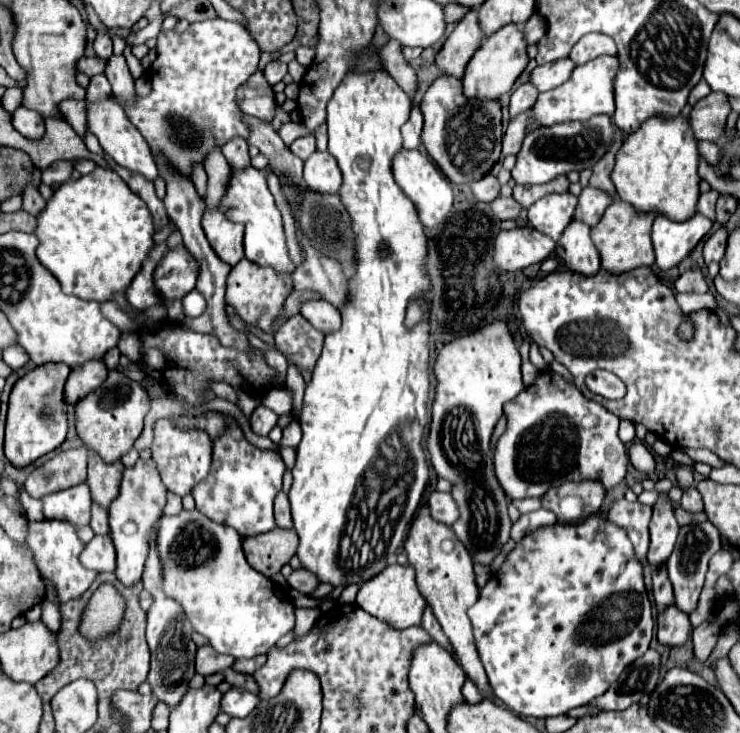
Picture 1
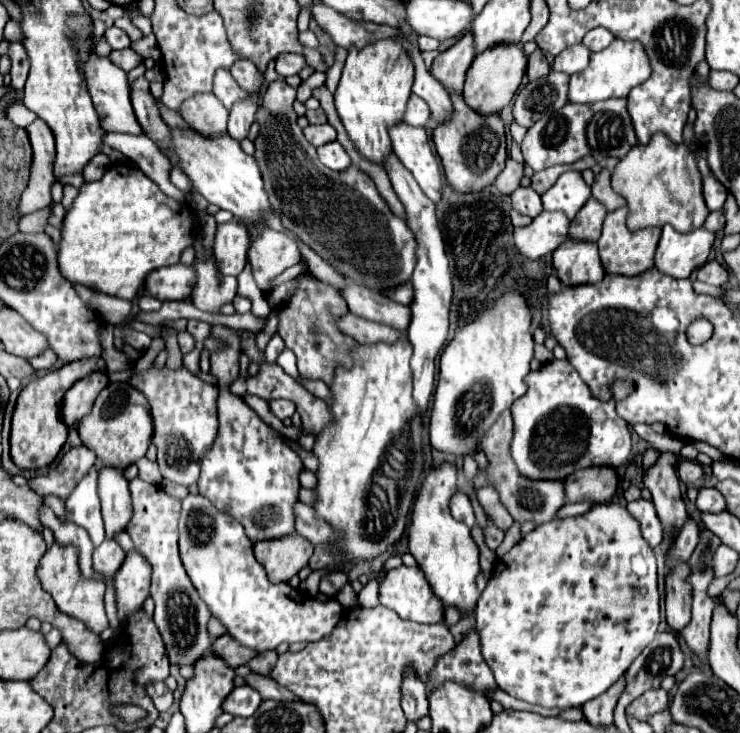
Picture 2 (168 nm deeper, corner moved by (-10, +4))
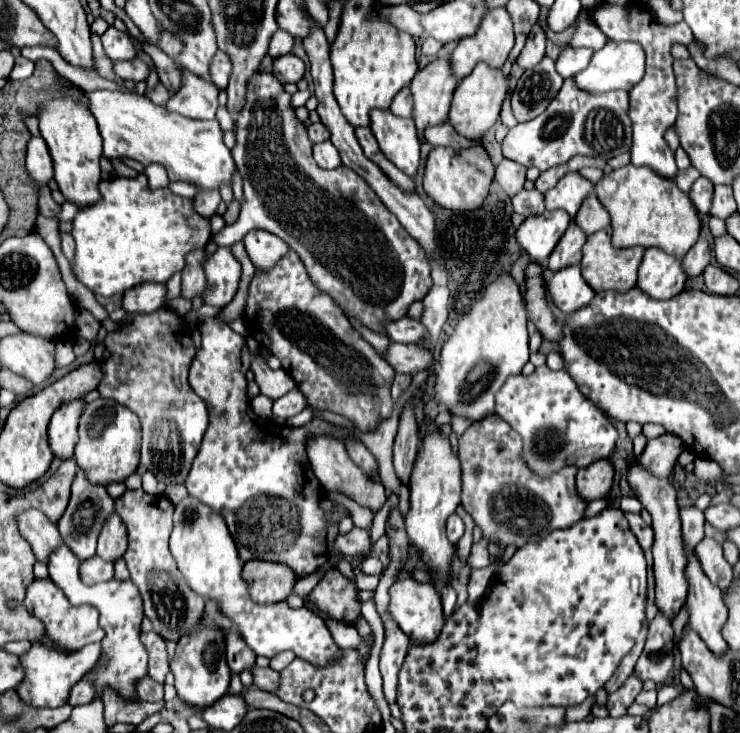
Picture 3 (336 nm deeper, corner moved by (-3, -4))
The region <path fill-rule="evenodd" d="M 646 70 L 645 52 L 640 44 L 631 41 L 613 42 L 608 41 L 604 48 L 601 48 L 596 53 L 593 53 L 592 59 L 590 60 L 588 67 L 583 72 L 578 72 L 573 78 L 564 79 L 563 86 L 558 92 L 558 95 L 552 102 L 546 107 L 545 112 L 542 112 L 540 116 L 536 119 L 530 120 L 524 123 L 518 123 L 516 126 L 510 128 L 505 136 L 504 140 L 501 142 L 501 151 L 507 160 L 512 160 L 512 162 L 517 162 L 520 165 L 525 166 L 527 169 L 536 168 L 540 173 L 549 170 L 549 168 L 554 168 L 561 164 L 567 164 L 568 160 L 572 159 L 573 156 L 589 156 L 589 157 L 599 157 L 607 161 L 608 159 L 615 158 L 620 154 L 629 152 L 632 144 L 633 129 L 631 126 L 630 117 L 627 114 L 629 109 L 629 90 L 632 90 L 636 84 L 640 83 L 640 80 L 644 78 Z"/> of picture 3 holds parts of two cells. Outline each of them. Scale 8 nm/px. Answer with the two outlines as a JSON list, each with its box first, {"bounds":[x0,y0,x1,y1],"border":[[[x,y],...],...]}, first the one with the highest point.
[{"bounds":[573,41,646,93],"border":[[[608,41],[604,48],[593,53],[588,67],[573,76],[575,86],[584,92],[605,93],[624,90],[629,92],[644,78],[646,70],[645,52],[640,44],[631,41]]]},{"bounds":[501,78,633,173],"border":[[[573,78],[564,79],[558,95],[545,112],[536,119],[510,128],[501,142],[502,154],[507,160],[527,169],[536,168],[540,173],[567,164],[573,156],[599,157],[607,161],[631,148],[633,129],[628,109],[629,92],[589,93],[579,90]]]}]

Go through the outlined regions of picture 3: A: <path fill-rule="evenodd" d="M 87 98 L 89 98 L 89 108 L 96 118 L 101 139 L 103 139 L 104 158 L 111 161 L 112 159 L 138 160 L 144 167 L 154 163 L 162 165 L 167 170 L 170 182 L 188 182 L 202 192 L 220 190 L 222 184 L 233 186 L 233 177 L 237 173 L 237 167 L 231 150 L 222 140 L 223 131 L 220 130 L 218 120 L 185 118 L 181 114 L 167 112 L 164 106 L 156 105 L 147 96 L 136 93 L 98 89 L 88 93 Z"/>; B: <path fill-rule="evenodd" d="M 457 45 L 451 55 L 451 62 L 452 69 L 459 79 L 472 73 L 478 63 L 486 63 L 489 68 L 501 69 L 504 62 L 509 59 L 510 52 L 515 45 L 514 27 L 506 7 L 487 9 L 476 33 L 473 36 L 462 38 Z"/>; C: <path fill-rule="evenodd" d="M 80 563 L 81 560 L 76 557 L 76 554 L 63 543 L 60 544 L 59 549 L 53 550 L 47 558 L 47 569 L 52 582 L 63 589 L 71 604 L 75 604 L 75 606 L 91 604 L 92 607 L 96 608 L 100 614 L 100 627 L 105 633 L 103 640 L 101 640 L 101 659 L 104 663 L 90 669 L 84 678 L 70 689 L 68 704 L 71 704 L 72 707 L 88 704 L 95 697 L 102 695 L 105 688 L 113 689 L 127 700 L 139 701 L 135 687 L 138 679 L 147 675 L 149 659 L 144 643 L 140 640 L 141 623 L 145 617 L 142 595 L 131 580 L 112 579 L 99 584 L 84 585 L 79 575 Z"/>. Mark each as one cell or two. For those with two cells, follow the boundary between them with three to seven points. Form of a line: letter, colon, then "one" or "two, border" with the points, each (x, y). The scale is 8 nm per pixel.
A: one
B: one
C: one

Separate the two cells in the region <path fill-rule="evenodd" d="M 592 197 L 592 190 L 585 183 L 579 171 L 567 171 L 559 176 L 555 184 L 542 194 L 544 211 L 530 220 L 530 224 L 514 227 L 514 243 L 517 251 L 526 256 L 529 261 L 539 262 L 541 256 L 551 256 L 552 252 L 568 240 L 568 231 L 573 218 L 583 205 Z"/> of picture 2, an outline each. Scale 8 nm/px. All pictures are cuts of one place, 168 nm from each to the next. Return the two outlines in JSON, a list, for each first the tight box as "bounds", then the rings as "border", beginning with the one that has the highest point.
[{"bounds":[542,171,591,220],"border":[[[567,171],[542,194],[542,206],[546,212],[563,211],[567,218],[573,220],[591,197],[591,187],[585,183],[582,173]]]},{"bounds":[514,211,572,262],"border":[[[543,211],[530,220],[530,224],[514,227],[514,243],[517,251],[526,256],[529,261],[539,262],[541,256],[551,256],[552,252],[568,240],[568,231],[572,220],[563,211]]]}]

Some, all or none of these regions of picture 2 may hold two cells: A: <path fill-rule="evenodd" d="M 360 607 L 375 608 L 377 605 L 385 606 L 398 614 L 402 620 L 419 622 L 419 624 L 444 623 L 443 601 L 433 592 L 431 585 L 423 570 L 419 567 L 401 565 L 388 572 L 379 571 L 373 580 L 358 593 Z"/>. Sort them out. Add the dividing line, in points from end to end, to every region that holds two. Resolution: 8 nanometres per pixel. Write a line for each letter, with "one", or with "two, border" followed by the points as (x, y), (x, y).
A: two, border (385, 572), (377, 591), (380, 604)

